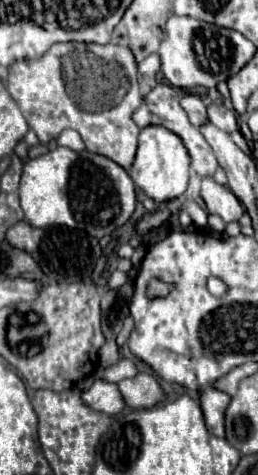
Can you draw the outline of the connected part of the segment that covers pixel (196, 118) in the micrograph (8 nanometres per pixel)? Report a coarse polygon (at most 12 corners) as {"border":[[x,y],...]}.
{"border":[[186,94],[180,104],[190,122],[200,126],[208,120],[206,106],[198,96]]}

